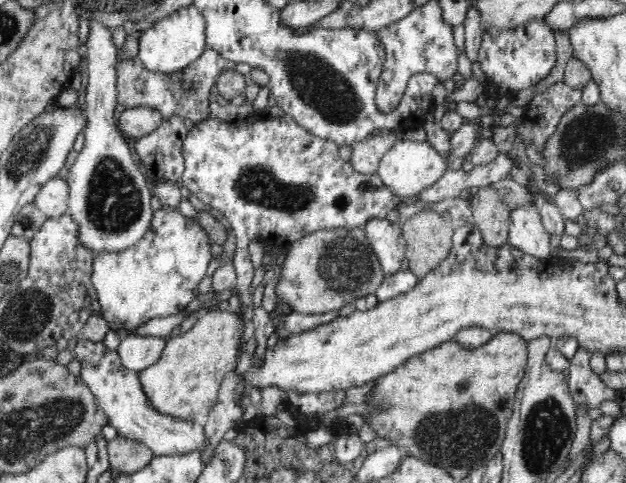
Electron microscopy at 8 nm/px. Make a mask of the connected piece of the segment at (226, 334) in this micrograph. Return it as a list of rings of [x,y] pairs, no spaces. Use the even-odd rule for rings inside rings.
[[[228,309],[207,310],[200,314],[191,329],[170,335],[161,358],[138,372],[150,402],[162,414],[173,418],[193,421],[196,415],[208,416],[223,379],[235,370],[243,328],[245,321],[237,313]]]

